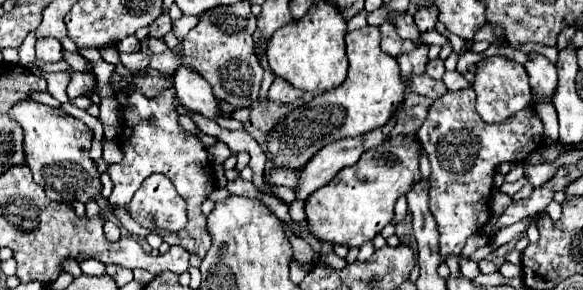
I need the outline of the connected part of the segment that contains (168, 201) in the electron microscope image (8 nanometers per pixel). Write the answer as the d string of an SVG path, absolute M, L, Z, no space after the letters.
M150 174L130 202L132 218L156 232L176 232L186 226L186 202L164 174Z

